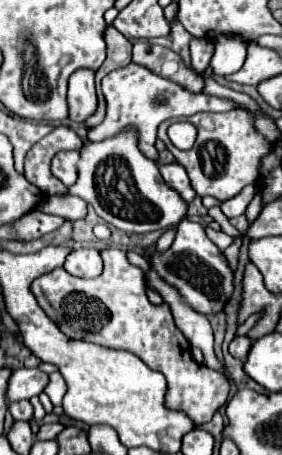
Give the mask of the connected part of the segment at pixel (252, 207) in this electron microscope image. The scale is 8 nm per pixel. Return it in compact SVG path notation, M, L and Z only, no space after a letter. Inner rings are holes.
M257 192L257 194L253 196L253 200L251 200L251 204L247 206L247 212L245 212L245 216L247 216L249 222L253 222L253 220L259 216L261 204L263 204L263 198L261 198L261 192Z

